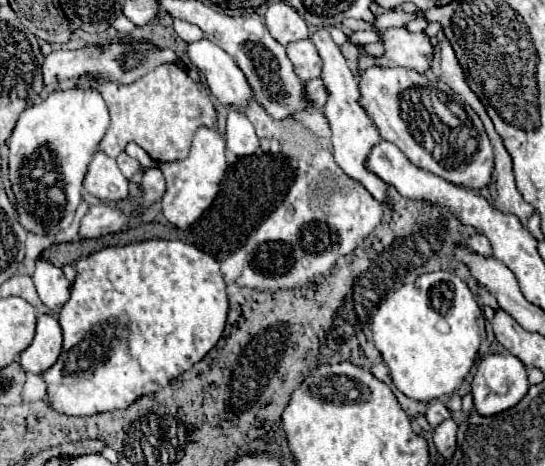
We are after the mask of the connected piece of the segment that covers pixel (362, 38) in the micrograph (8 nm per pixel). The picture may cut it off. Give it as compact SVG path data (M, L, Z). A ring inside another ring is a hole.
M352 32L348 40L356 46L366 46L370 42L378 42L378 34L376 32Z

